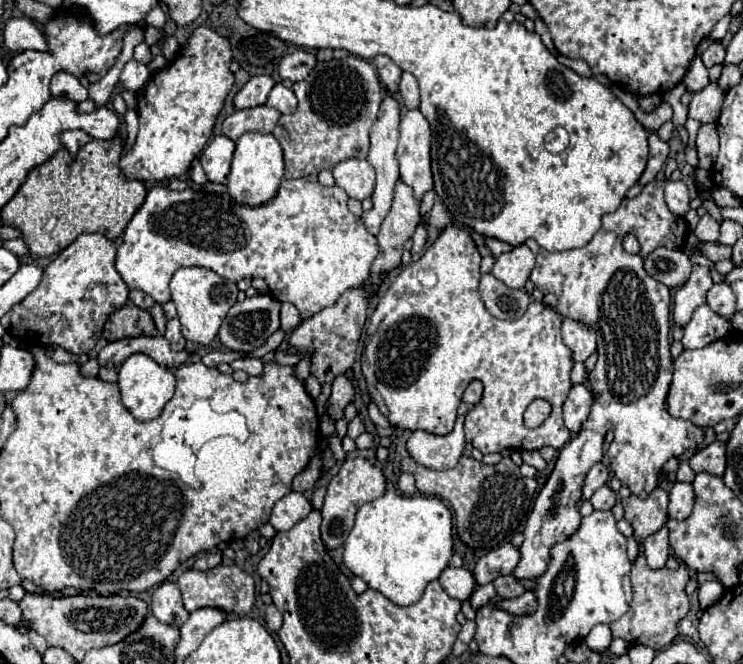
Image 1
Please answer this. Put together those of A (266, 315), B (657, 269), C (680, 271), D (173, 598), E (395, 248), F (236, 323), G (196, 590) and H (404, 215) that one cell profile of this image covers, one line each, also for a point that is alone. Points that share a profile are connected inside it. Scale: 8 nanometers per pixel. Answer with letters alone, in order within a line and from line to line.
A F
B C
D
E H
G

